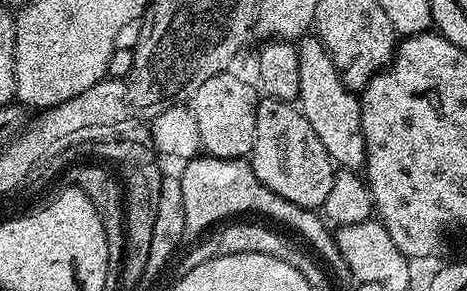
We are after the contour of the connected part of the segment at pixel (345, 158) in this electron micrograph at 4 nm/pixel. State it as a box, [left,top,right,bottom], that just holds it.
[297,36,367,171]

